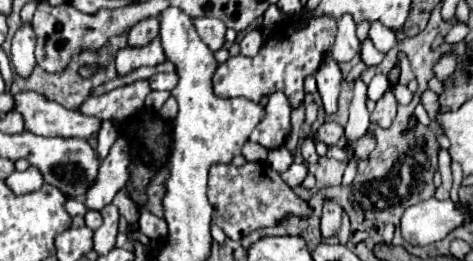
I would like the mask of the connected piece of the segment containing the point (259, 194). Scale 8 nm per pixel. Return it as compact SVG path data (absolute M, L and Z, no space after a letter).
M246 162L240 168L232 164L214 164L208 176L208 200L214 208L212 222L218 224L232 240L240 240L258 228L276 226L288 214L310 214L306 200L298 198L276 170L260 162Z

